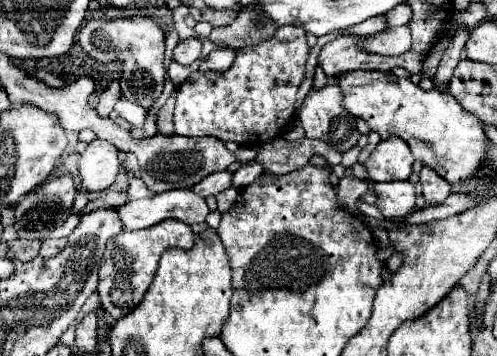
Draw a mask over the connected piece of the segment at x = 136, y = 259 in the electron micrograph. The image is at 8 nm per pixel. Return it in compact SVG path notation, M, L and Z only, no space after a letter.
M161 221L159 225L153 225L149 229L139 229L139 231L121 231L117 237L111 237L107 241L103 265L99 267L99 297L101 297L101 307L107 315L113 319L121 319L127 313L131 313L143 295L147 293L153 275L157 271L159 257L165 249L169 247L179 247L179 249L191 249L195 243L195 235L189 225L181 221Z

